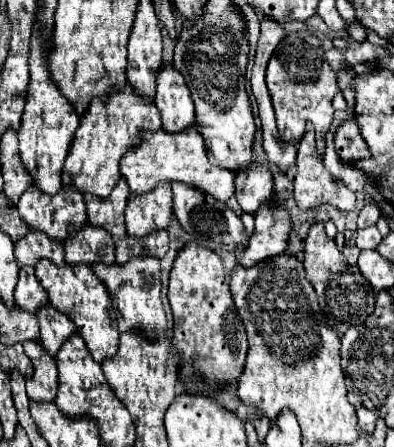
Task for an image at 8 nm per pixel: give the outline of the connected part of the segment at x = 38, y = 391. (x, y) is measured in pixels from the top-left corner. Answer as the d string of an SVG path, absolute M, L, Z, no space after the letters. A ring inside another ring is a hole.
M24 342L24 352L30 356L34 374L26 380L26 392L30 400L52 402L56 398L58 380L56 380L56 362L40 342Z

